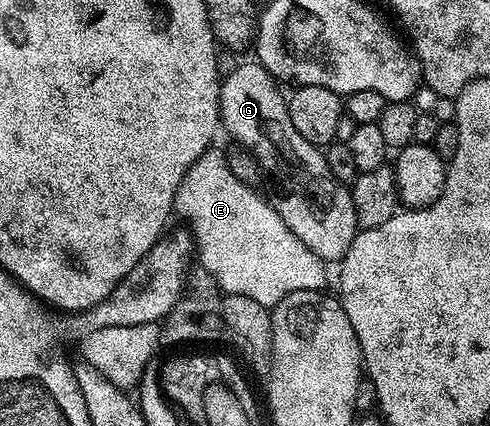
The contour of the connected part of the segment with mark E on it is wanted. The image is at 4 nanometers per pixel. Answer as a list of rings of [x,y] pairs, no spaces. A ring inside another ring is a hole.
[[[211,146],[196,158],[196,162],[192,162],[184,174],[176,190],[174,212],[177,219],[179,216],[187,224],[183,225],[188,229],[195,249],[214,260],[214,281],[223,293],[244,294],[244,298],[252,298],[252,302],[260,302],[264,307],[273,309],[275,304],[296,290],[319,291],[326,280],[327,265],[319,256],[312,254],[312,250],[308,250],[308,246],[304,246],[304,242],[300,242],[300,238],[288,230],[288,226],[284,226],[273,203],[258,194],[255,189],[236,179],[232,170],[228,170],[225,151],[221,147]]]

